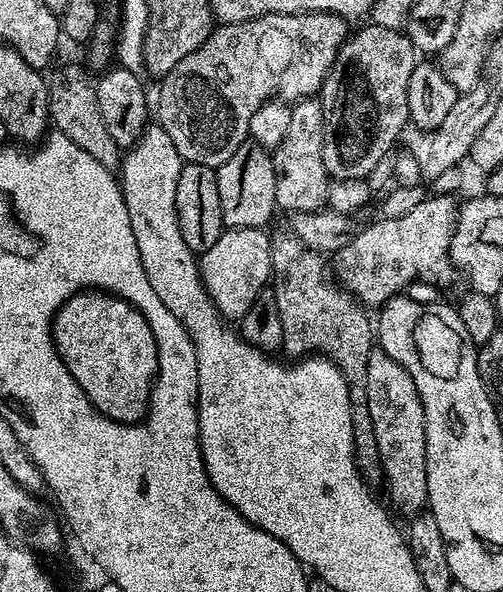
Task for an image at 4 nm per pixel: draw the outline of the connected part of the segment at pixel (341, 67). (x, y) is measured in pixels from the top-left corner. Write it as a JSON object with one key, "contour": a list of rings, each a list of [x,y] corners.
{"contour":[[[365,24],[365,29],[353,32],[334,59],[332,69],[326,75],[322,90],[324,107],[324,146],[322,159],[326,163],[329,178],[368,179],[380,165],[380,160],[392,149],[396,136],[403,131],[408,119],[408,88],[410,75],[418,64],[418,51],[412,46],[407,32],[388,30],[386,27]]]}

